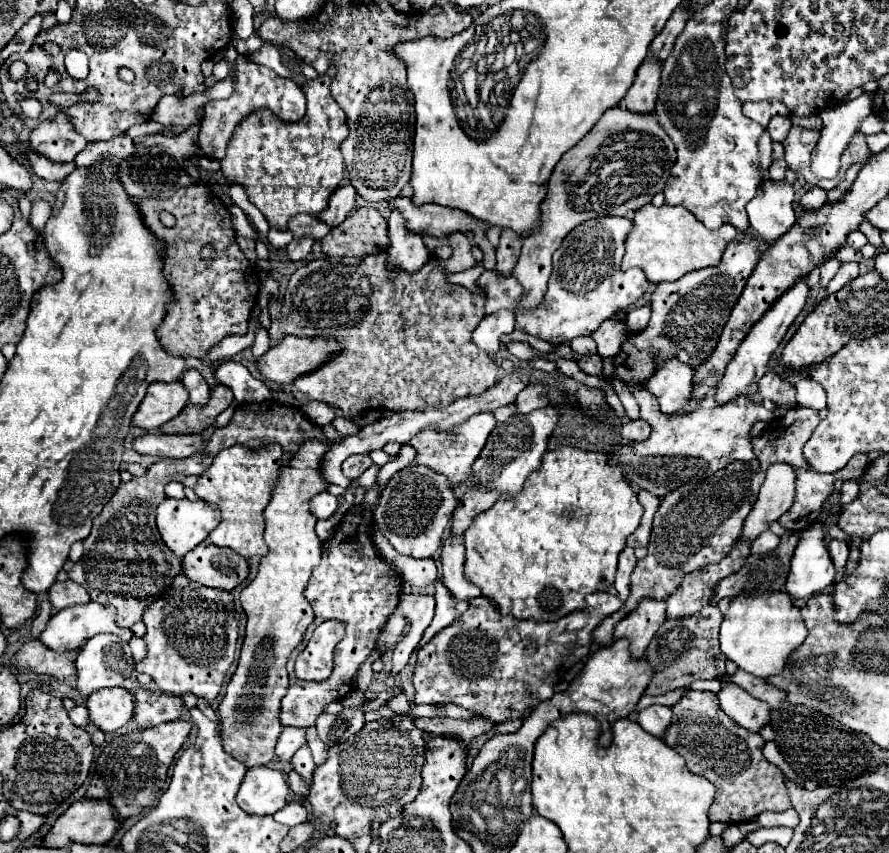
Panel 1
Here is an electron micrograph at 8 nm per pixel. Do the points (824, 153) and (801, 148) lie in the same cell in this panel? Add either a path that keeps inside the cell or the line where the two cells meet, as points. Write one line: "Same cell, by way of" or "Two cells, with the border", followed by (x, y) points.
Two cells, with the border (820, 132), (821, 138), (811, 155), (811, 169), (815, 175), (818, 175), (820, 178), (827, 178), (830, 182)

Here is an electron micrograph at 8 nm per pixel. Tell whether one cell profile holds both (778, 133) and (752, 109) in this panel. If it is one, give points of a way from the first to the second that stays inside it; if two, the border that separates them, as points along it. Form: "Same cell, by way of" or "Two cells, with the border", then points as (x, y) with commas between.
Two cells, with the border (766, 129), (768, 127), (769, 121), (774, 116), (790, 116)

